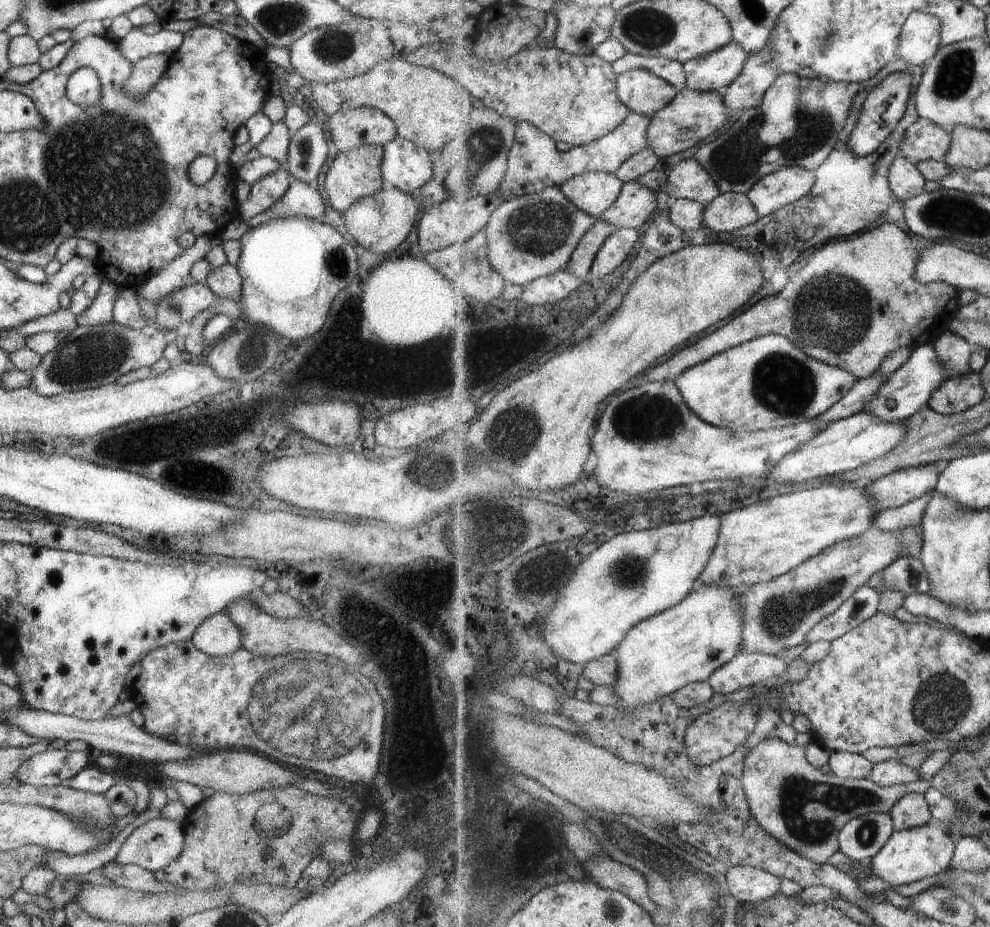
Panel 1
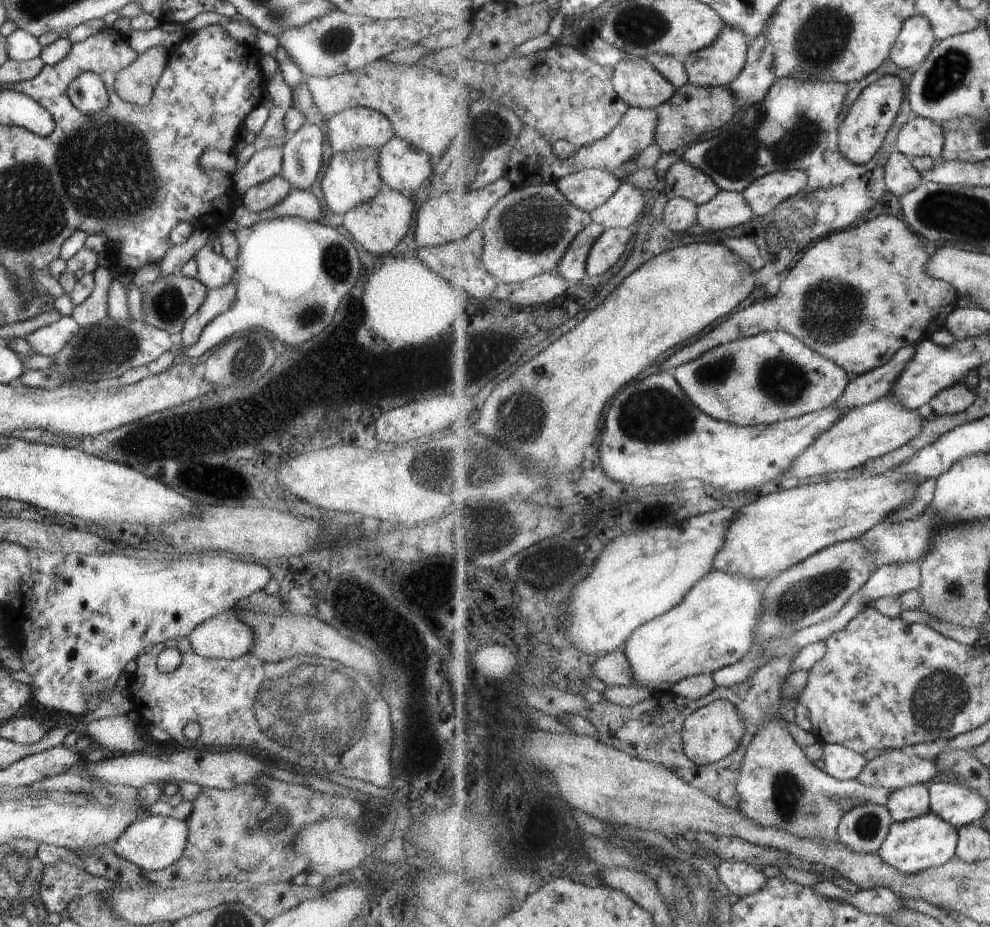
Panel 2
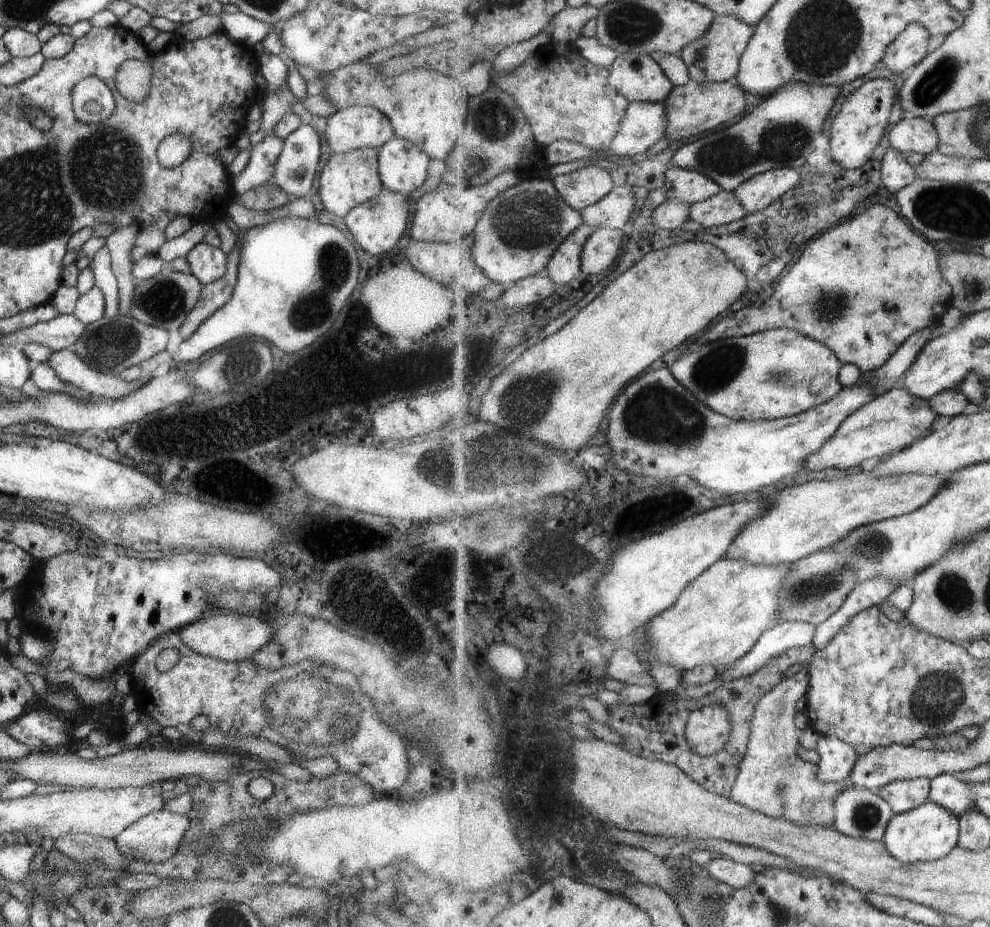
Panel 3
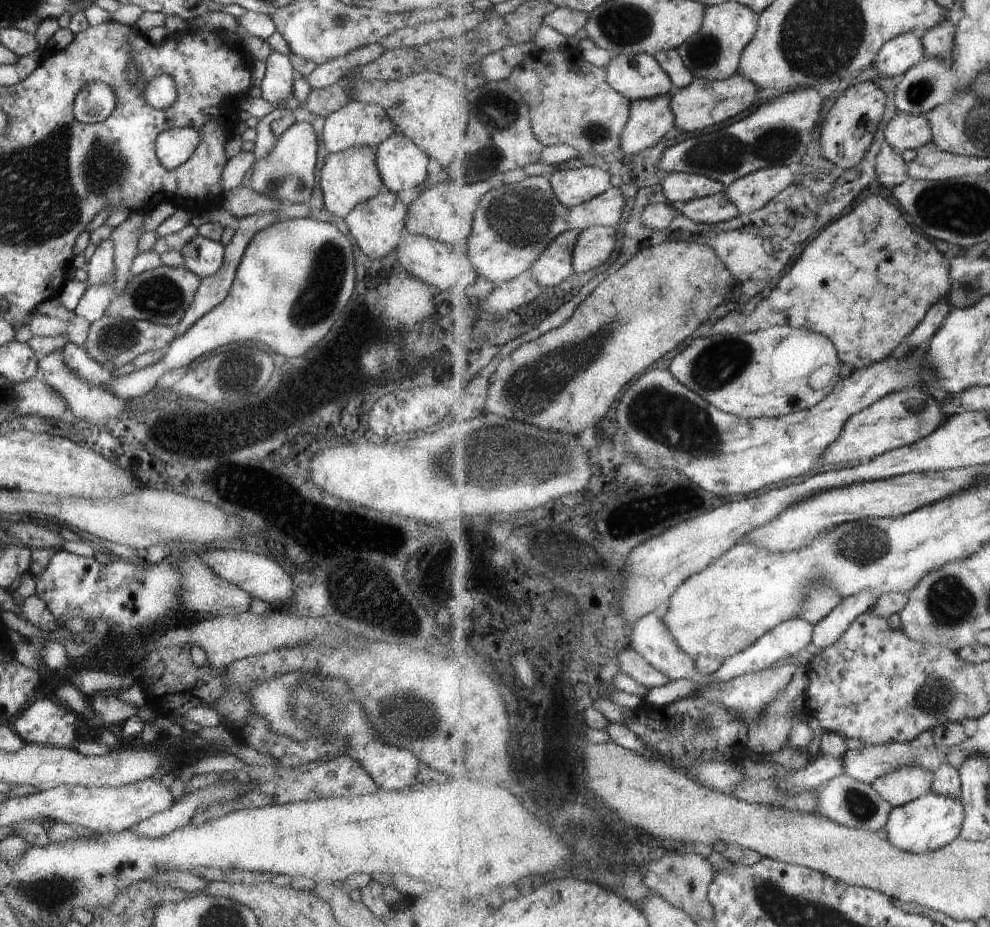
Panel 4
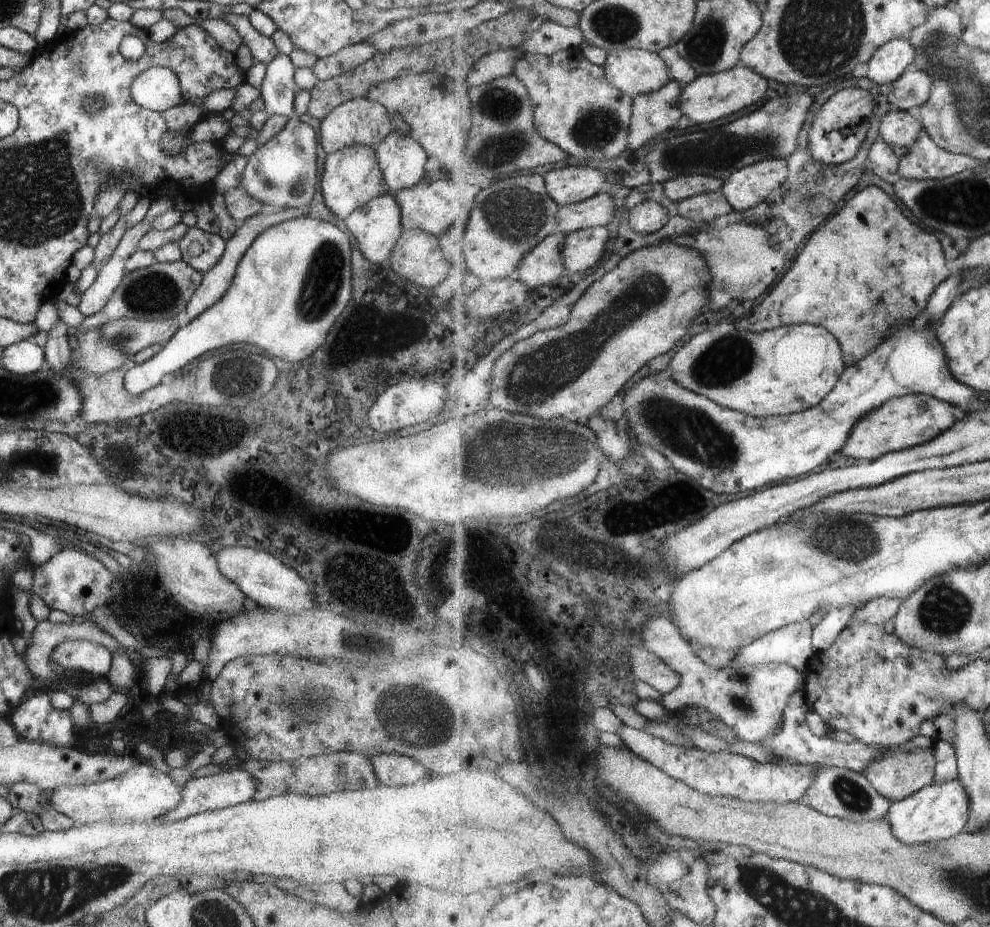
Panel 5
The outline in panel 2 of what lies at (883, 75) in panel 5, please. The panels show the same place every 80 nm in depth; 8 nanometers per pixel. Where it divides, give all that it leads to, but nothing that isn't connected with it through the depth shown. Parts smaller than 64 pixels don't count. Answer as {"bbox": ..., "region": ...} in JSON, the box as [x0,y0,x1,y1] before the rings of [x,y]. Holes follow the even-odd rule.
{"bbox":[890,15,937,70],"region":[[[923,15],[914,16],[904,24],[890,59],[899,68],[915,70],[928,59],[937,39],[930,20]]]}

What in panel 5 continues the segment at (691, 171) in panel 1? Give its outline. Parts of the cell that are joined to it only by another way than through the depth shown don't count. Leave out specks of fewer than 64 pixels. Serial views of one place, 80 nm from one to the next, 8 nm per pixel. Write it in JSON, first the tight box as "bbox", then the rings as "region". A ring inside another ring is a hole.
{"bbox":[663,175,724,203],"region":[[[687,175],[668,180],[663,186],[666,195],[678,203],[699,195],[719,192],[724,187],[724,181],[707,175]]]}

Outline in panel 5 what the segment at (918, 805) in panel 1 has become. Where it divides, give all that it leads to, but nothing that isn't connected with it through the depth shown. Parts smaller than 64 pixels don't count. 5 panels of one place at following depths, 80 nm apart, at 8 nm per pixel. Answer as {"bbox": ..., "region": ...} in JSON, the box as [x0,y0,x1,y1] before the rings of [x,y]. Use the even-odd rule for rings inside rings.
{"bbox":[864,746,936,801],"region":[[[913,746],[913,750],[905,750],[903,747],[893,747],[887,749],[885,755],[873,761],[864,774],[879,794],[890,801],[902,801],[934,783],[936,756],[933,754],[933,749],[920,749]]]}

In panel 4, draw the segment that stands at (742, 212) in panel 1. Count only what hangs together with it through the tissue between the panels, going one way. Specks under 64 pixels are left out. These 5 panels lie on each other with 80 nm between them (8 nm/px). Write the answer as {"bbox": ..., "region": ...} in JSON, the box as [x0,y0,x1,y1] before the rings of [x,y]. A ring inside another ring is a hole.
{"bbox":[678,191,741,225],"region":[[[726,191],[703,197],[685,204],[678,204],[679,211],[695,222],[716,225],[737,218],[741,212],[731,202]]]}

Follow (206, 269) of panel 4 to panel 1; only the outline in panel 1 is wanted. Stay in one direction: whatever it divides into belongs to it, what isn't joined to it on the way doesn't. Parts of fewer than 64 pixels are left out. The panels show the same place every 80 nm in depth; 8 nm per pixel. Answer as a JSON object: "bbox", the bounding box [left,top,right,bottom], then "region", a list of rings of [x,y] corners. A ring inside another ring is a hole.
{"bbox":[205,262,242,300],"region":[[[225,262],[219,266],[210,265],[205,284],[217,297],[240,300],[240,290],[242,285],[241,277],[237,272],[236,265]]]}

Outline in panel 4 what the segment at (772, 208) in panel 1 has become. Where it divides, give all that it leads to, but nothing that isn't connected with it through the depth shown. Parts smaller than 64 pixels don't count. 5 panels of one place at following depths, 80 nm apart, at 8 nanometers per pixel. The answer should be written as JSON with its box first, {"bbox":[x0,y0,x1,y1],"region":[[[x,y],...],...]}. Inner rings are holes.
{"bbox":[725,165,795,214],"region":[[[777,165],[755,171],[728,186],[725,191],[741,214],[750,213],[767,206],[793,184],[793,178],[795,173],[790,167]]]}

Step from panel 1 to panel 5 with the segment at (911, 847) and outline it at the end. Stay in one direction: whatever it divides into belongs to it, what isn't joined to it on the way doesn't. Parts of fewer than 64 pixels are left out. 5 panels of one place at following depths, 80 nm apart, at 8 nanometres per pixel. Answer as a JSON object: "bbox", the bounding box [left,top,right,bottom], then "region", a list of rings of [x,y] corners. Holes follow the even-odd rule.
{"bbox":[887,778,970,845],"region":[[[957,778],[949,783],[933,783],[902,801],[892,801],[887,819],[893,834],[906,845],[922,845],[927,842],[939,843],[961,834],[970,817],[968,792]]]}

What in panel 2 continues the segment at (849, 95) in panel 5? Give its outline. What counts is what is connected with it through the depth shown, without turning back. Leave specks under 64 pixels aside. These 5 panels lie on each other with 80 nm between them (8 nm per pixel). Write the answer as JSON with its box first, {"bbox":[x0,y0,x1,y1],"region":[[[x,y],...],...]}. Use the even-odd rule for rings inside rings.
{"bbox":[838,75,907,164],"region":[[[885,75],[871,86],[849,108],[846,118],[841,121],[838,131],[838,149],[845,158],[855,164],[867,164],[881,148],[883,140],[887,138],[895,118],[901,112],[903,100],[907,98],[906,87],[899,76]]]}

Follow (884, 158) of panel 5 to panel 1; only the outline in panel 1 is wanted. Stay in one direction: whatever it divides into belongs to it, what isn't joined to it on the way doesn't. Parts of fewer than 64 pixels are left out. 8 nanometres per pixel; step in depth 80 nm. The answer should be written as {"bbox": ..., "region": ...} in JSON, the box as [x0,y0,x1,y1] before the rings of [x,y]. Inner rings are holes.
{"bbox":[889,155,927,201],"region":[[[899,155],[892,164],[889,178],[892,191],[901,201],[908,201],[923,194],[927,186],[920,168],[903,155]]]}

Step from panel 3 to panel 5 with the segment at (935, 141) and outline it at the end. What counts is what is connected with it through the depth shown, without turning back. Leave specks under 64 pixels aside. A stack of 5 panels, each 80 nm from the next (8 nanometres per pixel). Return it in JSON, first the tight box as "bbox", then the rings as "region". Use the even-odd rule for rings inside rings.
{"bbox":[880,111,924,149],"region":[[[889,111],[880,122],[881,139],[896,149],[911,148],[924,132],[924,124],[909,112]]]}

